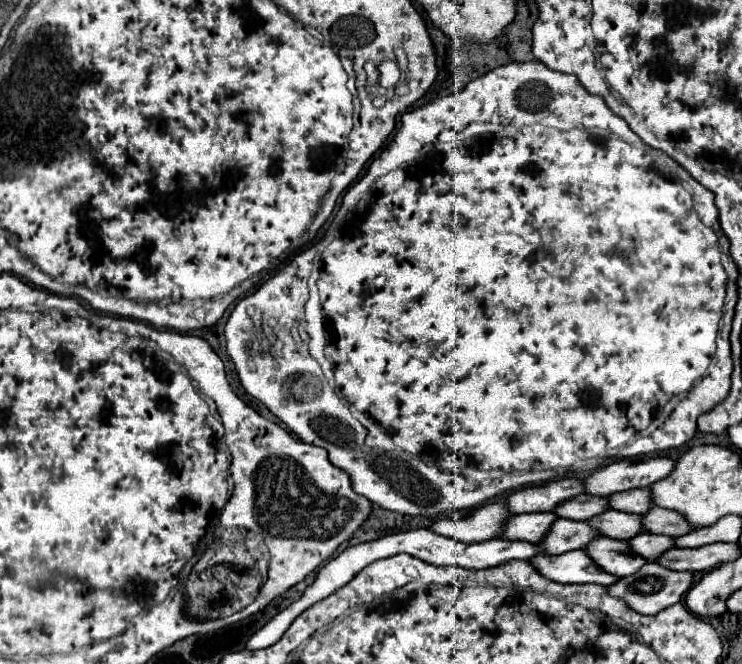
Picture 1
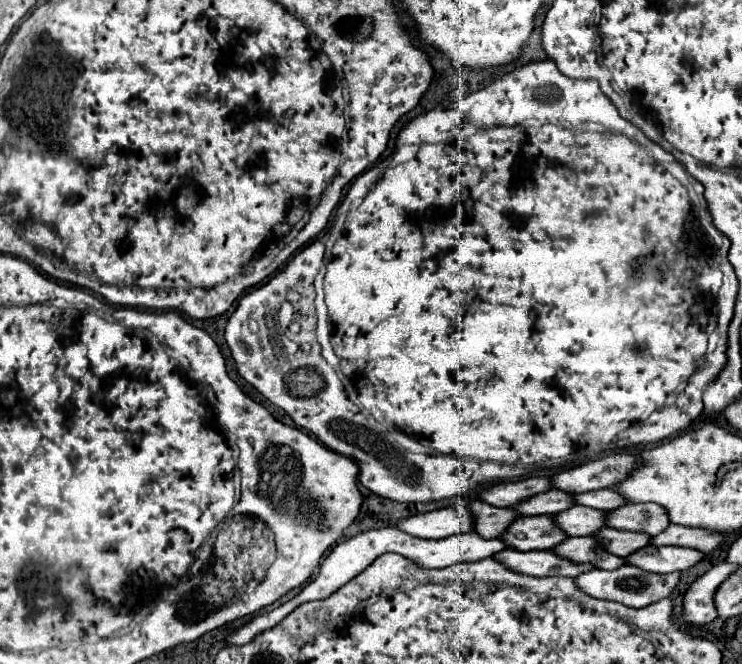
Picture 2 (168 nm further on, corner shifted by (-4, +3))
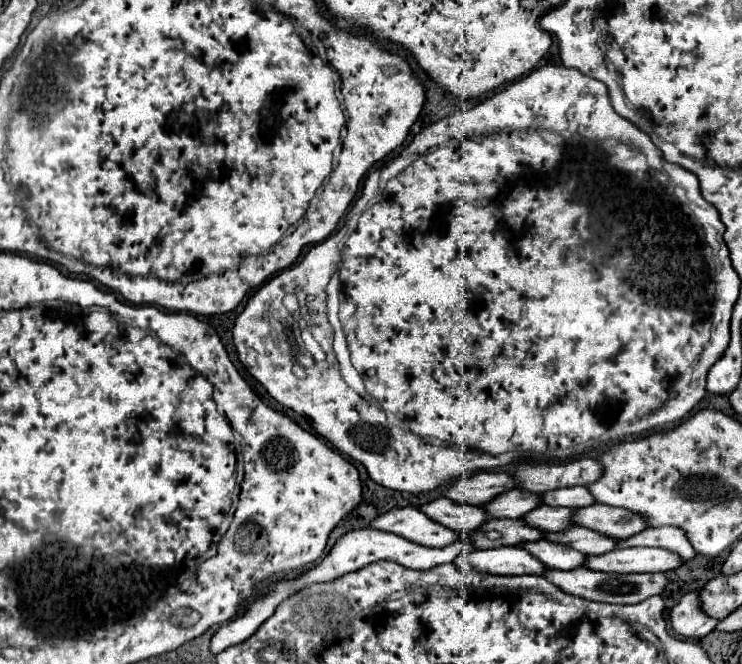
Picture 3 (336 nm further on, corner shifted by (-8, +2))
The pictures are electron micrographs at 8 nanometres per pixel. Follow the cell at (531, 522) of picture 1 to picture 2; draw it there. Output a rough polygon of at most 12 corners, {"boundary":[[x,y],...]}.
{"boundary":[[482,500],[474,512],[476,532],[486,538],[502,536],[520,516]]}

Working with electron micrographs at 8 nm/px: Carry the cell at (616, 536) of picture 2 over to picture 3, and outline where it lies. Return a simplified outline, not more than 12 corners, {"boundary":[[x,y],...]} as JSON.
{"boundary":[[578,525],[544,539],[584,555],[602,555],[616,547],[610,539]]}

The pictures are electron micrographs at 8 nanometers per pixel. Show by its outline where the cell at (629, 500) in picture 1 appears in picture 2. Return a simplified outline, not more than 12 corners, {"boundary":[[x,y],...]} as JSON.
{"boundary":[[614,488],[574,494],[576,504],[616,510],[628,500]]}

